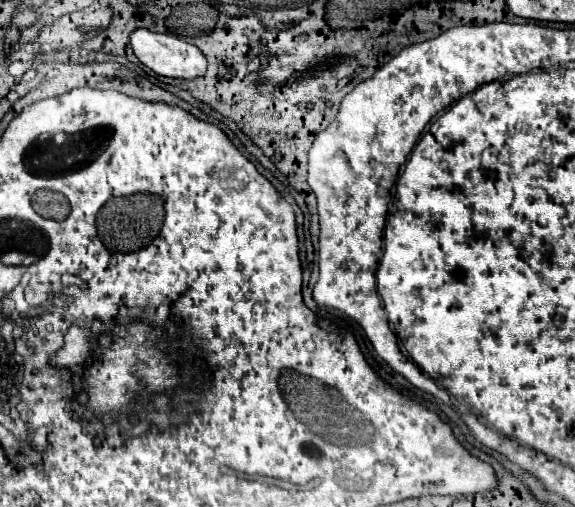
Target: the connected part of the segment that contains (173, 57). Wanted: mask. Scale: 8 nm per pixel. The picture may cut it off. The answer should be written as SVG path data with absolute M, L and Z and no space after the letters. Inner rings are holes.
M134 30L130 36L136 58L160 76L196 78L206 72L204 54L174 34Z

